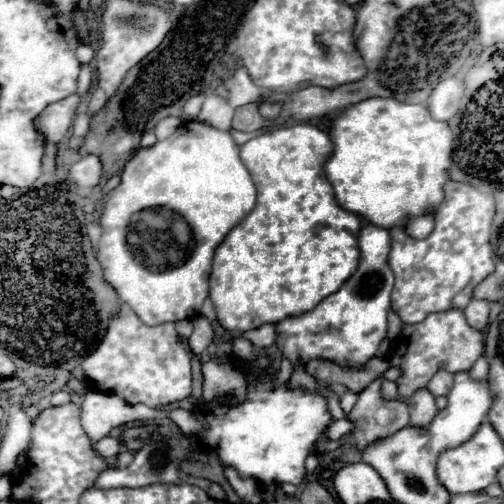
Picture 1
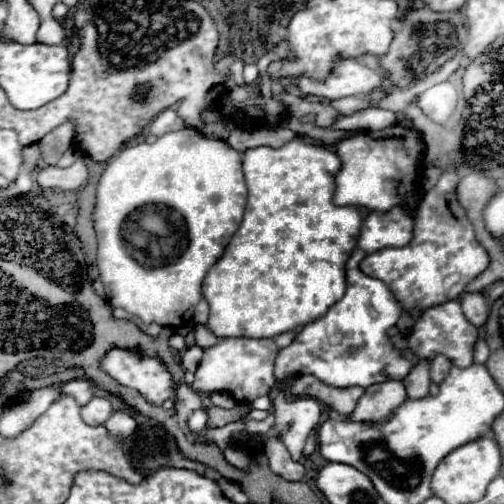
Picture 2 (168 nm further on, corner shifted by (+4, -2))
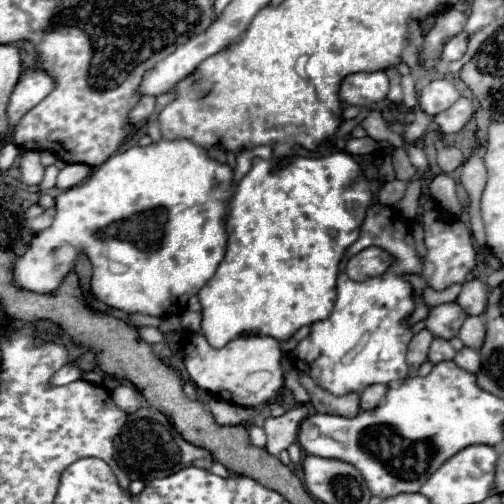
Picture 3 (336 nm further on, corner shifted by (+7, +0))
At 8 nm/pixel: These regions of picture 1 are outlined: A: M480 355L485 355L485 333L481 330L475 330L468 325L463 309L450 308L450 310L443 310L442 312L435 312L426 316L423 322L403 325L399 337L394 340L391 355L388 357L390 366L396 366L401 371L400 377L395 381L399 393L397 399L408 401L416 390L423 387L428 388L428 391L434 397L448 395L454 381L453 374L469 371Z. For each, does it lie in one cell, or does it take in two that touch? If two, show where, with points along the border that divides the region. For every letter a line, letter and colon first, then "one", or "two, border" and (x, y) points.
A: two, border (452, 374), (447, 370), (439, 370), (427, 382), (425, 387)

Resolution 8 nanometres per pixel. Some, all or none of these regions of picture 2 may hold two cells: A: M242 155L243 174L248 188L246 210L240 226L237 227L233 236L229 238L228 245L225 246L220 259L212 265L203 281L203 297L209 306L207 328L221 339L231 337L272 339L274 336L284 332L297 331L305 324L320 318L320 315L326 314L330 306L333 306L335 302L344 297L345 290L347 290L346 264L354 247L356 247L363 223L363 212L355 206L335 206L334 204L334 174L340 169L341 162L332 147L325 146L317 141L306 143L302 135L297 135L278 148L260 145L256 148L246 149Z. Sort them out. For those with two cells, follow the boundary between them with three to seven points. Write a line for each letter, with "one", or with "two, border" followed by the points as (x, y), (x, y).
A: one

